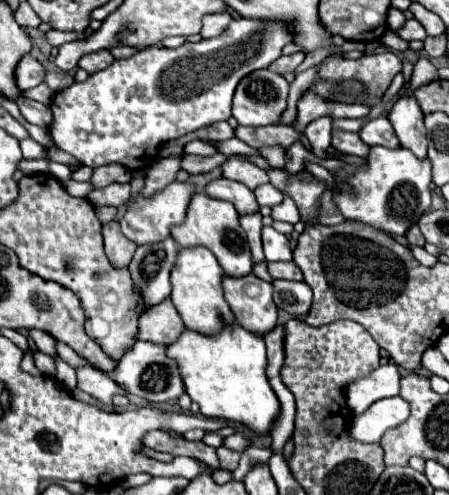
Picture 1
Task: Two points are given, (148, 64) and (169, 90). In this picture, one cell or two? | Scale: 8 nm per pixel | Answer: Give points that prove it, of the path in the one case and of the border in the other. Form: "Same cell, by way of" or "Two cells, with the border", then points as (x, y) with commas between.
Same cell, by way of (155, 80)

